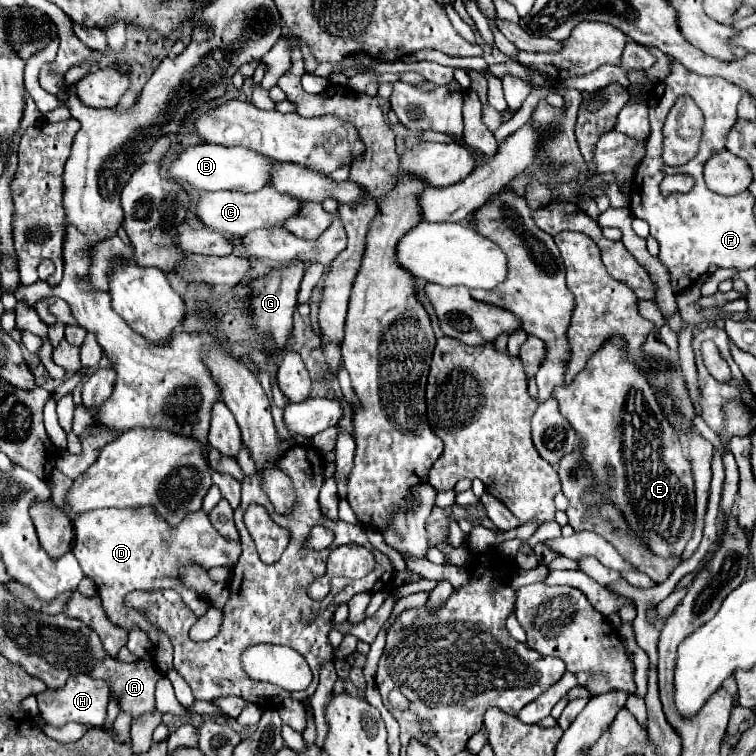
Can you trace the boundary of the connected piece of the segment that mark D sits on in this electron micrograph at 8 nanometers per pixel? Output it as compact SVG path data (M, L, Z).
M137 508L137 510L91 510L81 512L73 516L73 546L71 552L79 560L79 566L87 578L91 578L99 590L99 598L103 600L103 608L109 614L113 622L129 630L133 624L137 624L141 630L145 630L153 642L153 660L161 674L165 674L173 688L177 700L191 708L195 698L189 690L189 684L175 672L173 668L173 644L169 636L163 630L155 630L155 624L149 622L149 618L135 608L129 608L127 612L121 610L125 606L125 596L135 590L159 590L159 588L173 588L181 594L185 606L195 614L203 616L207 610L207 600L199 596L197 592L185 588L177 578L179 564L197 562L203 568L211 566L235 566L237 558L241 556L241 546L237 542L225 540L209 522L207 514L199 510L197 514L189 514L177 528L171 528L165 520L157 518L153 510L149 508Z

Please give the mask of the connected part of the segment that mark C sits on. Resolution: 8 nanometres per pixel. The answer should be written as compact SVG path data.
M265 186L259 192L243 194L243 192L203 192L197 200L197 218L201 224L213 232L243 236L249 230L279 226L285 218L297 214L299 200L289 194L279 194L271 186Z

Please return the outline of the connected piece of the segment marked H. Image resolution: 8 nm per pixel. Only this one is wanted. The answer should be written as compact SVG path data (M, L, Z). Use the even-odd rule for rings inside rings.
M91 676L69 678L69 682L63 688L45 690L45 692L37 694L39 716L43 718L45 724L51 724L55 728L61 728L69 722L81 722L85 726L103 726L109 698L111 698L109 686L105 686L105 682L101 682L101 680L95 680Z

